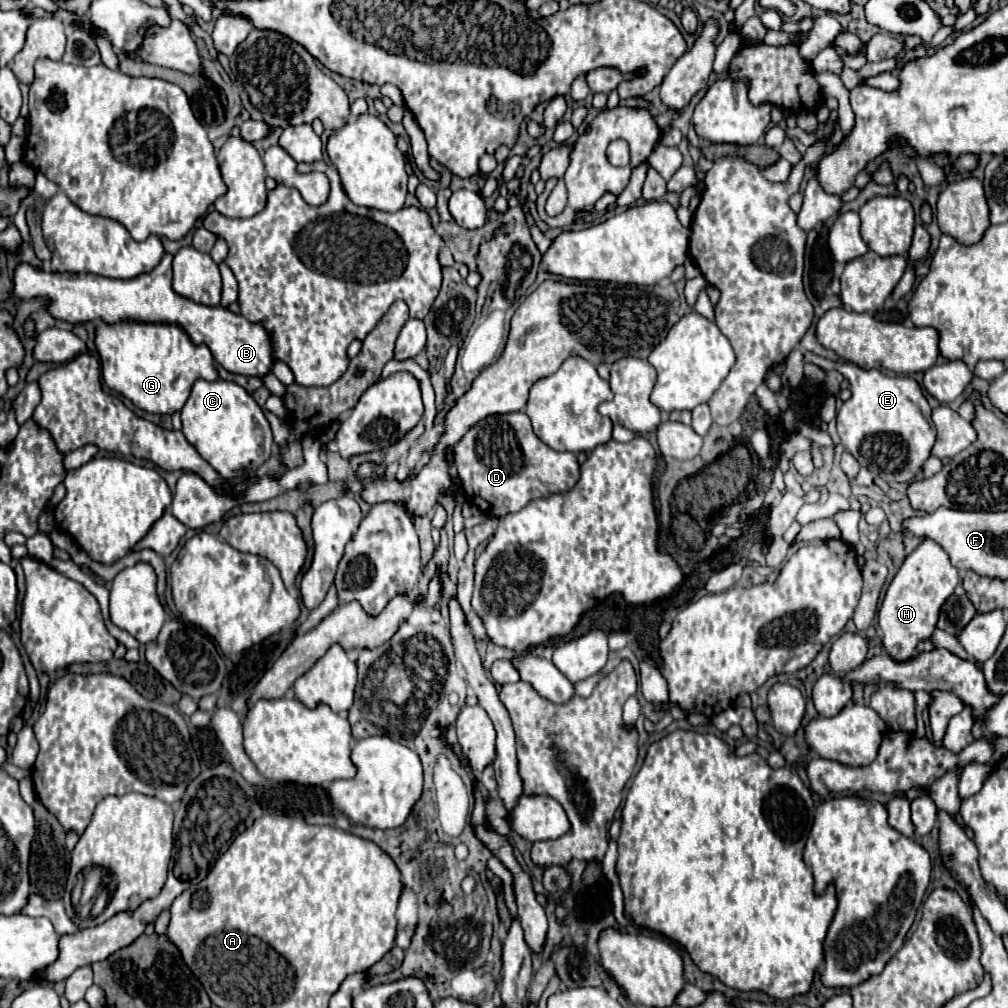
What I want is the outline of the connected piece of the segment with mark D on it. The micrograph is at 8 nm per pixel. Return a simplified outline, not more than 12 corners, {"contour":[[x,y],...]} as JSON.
{"contour":[[524,411],[456,445],[466,499],[490,517],[568,491],[576,455],[544,445]]}

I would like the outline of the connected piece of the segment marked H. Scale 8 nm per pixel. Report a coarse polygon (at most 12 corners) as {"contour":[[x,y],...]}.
{"contour":[[924,539],[880,605],[882,649],[916,657],[960,583]]}

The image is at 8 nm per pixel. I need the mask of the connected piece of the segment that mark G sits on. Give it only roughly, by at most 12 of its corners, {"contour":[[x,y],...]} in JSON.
{"contour":[[180,325],[96,327],[104,383],[174,413],[218,379]]}

